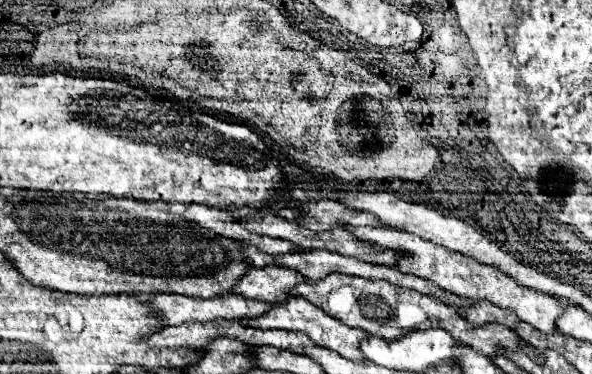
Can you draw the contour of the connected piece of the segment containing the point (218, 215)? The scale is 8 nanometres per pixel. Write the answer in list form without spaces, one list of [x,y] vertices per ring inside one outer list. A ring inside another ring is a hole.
[[[188,204],[184,210],[184,218],[188,222],[196,222],[198,226],[212,230],[220,236],[228,236],[228,238],[232,236],[234,222],[238,222],[230,210],[218,210],[218,208],[210,208],[202,204]]]

